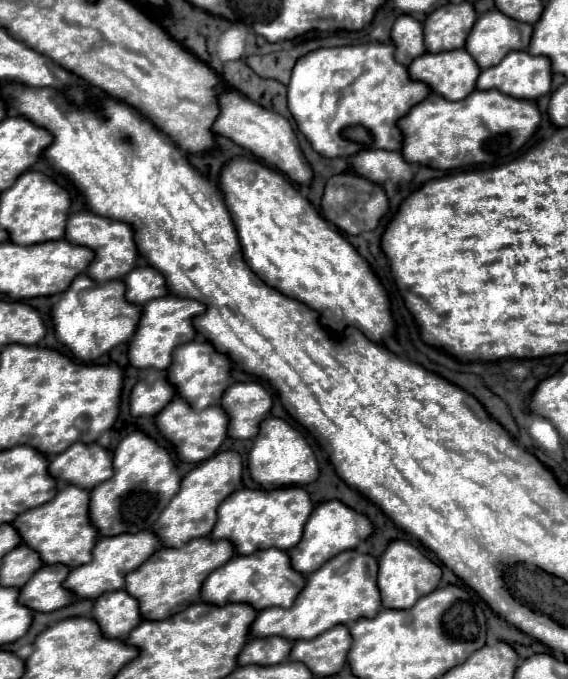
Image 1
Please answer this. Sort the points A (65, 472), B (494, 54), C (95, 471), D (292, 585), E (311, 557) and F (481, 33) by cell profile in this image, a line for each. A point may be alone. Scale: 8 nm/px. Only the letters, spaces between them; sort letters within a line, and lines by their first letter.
A C
B F
D
E

